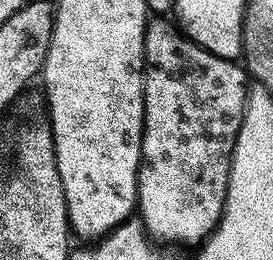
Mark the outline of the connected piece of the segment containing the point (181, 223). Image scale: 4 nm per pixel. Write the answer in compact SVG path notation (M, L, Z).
M157 16L145 28L145 120L141 128L141 168L137 171L137 204L136 213L145 227L145 233L150 239L162 238L165 242L197 242L204 243L217 228L221 214L225 211L225 193L229 191L229 168L233 146L237 142L237 133L241 130L241 122L245 118L247 103L245 103L245 78L247 71L244 65L238 64L231 58L220 58L197 46L172 21Z

